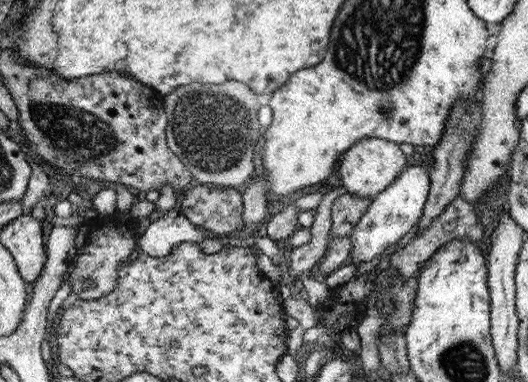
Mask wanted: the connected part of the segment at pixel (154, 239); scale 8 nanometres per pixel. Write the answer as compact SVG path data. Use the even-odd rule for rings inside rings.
M177 206L161 213L162 216L151 221L145 233L138 238L140 250L150 256L166 256L177 244L182 242L199 243L210 237L219 237L193 225L179 213Z

